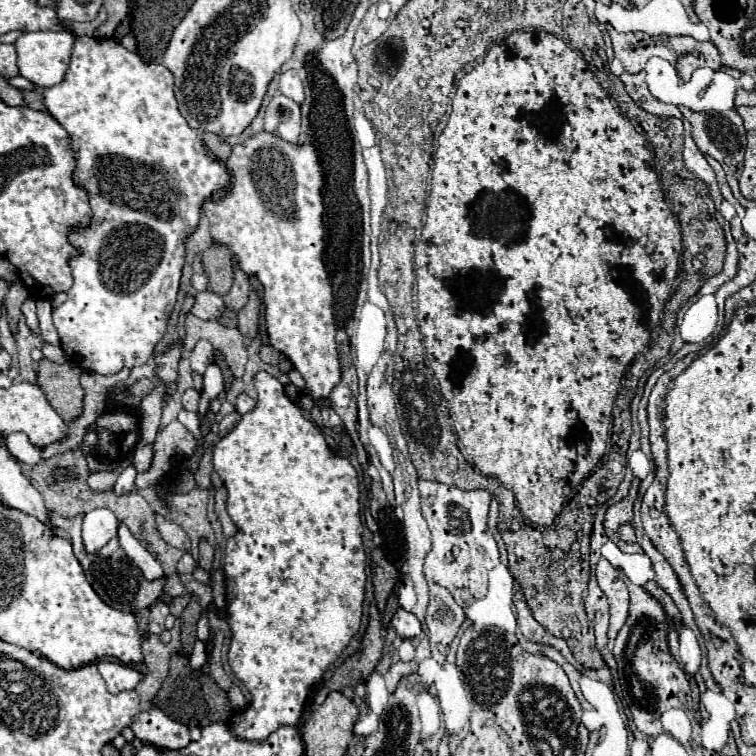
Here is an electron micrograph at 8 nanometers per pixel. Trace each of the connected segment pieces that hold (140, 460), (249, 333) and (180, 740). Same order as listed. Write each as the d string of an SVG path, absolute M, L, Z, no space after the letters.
M153 443L145 445L145 447L139 447L133 455L133 465L137 469L137 473L143 473L151 467L151 461L153 461Z
M251 289L247 305L237 313L239 331L241 331L245 337L249 337L249 339L253 339L253 337L257 335L257 329L259 329L259 309L261 309L259 295L257 295L257 291Z
M151 707L149 711L137 715L131 729L137 739L149 741L161 749L179 749L191 741L188 727L169 719L157 707Z

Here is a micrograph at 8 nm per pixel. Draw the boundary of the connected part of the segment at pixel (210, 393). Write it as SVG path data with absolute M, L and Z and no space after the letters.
M211 363L203 375L203 395L201 395L201 403L199 403L199 411L197 415L203 417L209 411L209 401L215 399L221 391L223 391L223 375L217 363Z

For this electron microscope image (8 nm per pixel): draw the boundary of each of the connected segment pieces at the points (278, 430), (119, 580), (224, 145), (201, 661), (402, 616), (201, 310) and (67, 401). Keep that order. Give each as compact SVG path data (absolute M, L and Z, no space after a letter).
M259 371L253 377L255 389L259 393L255 409L245 413L241 421L235 425L233 431L229 431L213 451L213 465L219 477L223 479L227 487L227 513L237 525L239 533L231 539L227 539L225 547L225 559L223 559L223 573L225 573L225 585L227 585L227 623L231 627L231 645L229 645L229 667L235 673L237 679L245 683L245 687L251 693L251 702L245 711L234 713L228 721L229 728L234 735L241 739L255 739L263 741L271 731L283 727L283 725L297 725L305 707L307 697L311 695L313 687L321 681L323 673L333 667L335 659L347 649L349 641L357 635L361 627L363 617L363 599L365 599L365 549L361 541L361 517L359 517L359 481L357 471L349 463L349 459L343 459L329 451L325 437L317 429L315 423L305 419L301 415L301 409L285 395L283 385L267 371Z
M49 513L49 523L51 527L61 527L63 531L69 533L71 537L71 543L73 543L73 551L75 551L75 557L77 561L81 563L81 567L85 569L85 575L87 575L87 581L91 583L91 587L97 591L97 595L111 607L119 609L119 611L139 611L139 609L145 609L149 605L153 605L159 597L159 593L163 591L163 585L165 585L165 577L161 579L155 579L155 581L147 581L141 573L141 569L137 565L133 565L131 561L125 561L125 559L117 559L117 557L99 557L99 555L87 555L85 553L85 547L81 543L81 517L75 517L75 519L63 519L59 513Z
M203 133L201 139L203 139L203 143L207 145L207 149L209 149L219 161L225 161L225 159L231 155L231 145L229 145L225 139L221 139L219 135L215 135L215 133Z
M201 641L195 643L195 649L191 653L191 667L193 669L203 669L205 667L205 661L207 661L207 655L205 655L205 645Z
M397 609L397 613L391 619L391 625L395 627L397 635L403 639L419 639L421 637L421 623L419 619L405 611L405 609Z
M199 291L199 293L193 293L195 297L195 303L191 307L191 313L202 319L219 319L225 311L225 305L223 305L223 299L221 295L213 293L213 291Z
M49 359L39 361L37 383L43 387L49 403L59 411L65 423L83 413L83 387L79 383L83 369L77 363L53 363Z

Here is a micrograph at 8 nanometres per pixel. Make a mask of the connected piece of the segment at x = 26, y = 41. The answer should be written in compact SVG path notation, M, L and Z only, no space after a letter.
M69 29L61 31L35 31L35 33L23 33L17 41L17 67L25 79L35 83L37 87L53 87L63 81L65 71L69 67L71 49L75 43L75 35Z

